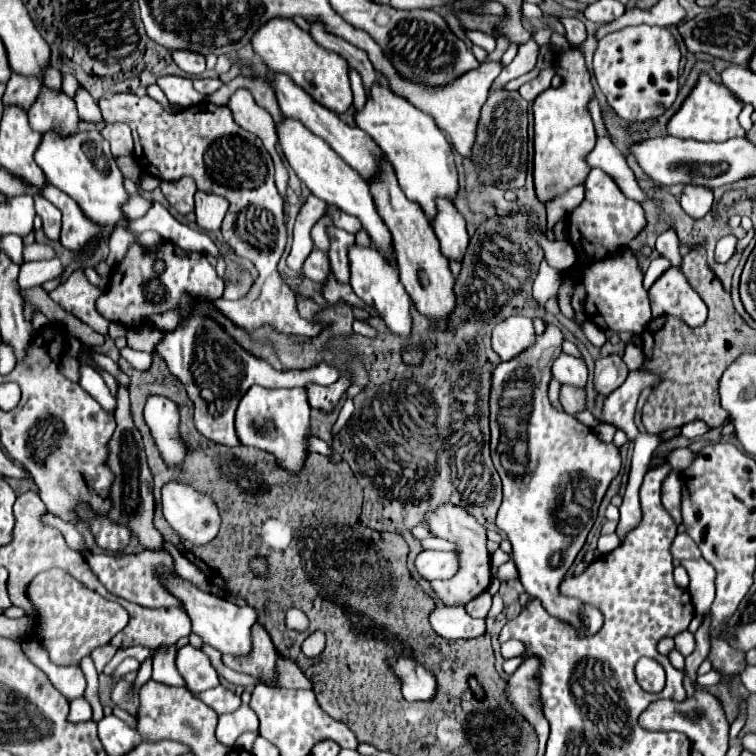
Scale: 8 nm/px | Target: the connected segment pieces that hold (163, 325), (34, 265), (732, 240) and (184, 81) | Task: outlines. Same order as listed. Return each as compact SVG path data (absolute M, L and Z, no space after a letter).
M168 312L164 316L154 316L150 322L152 322L152 326L156 326L160 330L172 330L180 322L180 312Z
M58 258L46 260L46 262L24 262L20 266L18 284L22 290L28 290L30 286L40 286L46 280L54 278L56 270L64 270L64 266L60 264Z
M724 236L718 240L718 246L716 246L716 260L718 262L728 262L730 256L736 252L736 242L738 238L736 236Z
M162 76L158 78L158 86L168 96L170 104L176 104L182 108L196 106L206 100L206 96L194 90L192 78L186 78L186 76Z

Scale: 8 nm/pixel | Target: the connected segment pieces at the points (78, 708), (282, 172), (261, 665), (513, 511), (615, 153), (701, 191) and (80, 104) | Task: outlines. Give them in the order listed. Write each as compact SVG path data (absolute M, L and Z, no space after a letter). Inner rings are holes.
M84 696L70 702L70 720L90 720L92 718L92 706Z
M278 152L272 154L274 166L276 166L276 188L280 192L280 196L284 198L284 214L288 214L288 196L286 196L286 188L288 188L288 170L282 162L282 156Z
M260 624L252 626L252 636L254 636L256 652L252 652L252 656L248 656L248 660L236 660L232 656L224 656L222 662L232 670L250 674L252 678L256 678L260 682L268 682L268 686L272 686L278 652L276 652L274 644L270 642L270 636L266 634L266 630Z
M546 324L544 334L536 336L534 344L520 352L516 358L508 362L500 362L492 370L490 378L490 454L496 472L502 478L502 506L496 516L496 526L508 536L512 544L512 560L516 562L520 582L524 590L542 600L544 608L552 612L552 616L564 618L566 622L574 624L580 628L582 634L592 634L600 630L602 616L596 608L582 604L576 598L566 598L560 596L558 586L564 578L564 574L572 568L572 562L576 554L580 552L594 520L596 520L596 510L600 506L600 500L610 486L612 478L620 472L622 459L619 448L612 442L602 444L600 439L592 429L578 422L574 416L568 416L566 412L558 412L550 400L548 400L548 384L552 380L552 364L554 360L562 354L562 342L564 334L560 328L554 324ZM576 482L586 482L588 488L592 490L590 498L574 498L574 504L564 504L564 494L568 484Z
M598 138L594 150L586 156L586 162L590 168L604 170L628 198L638 202L644 200L644 192L640 190L634 172L626 164L626 156L612 144L612 140Z
M688 186L688 188L684 188L684 192L682 192L680 204L682 204L684 212L686 212L690 218L700 220L700 218L704 218L704 216L710 212L712 200L714 200L714 198L712 198L712 190L710 190L710 188Z
M84 88L78 90L78 94L76 94L74 100L76 100L76 108L78 108L78 114L80 114L82 120L94 122L94 124L104 124L104 118L100 114L98 102Z

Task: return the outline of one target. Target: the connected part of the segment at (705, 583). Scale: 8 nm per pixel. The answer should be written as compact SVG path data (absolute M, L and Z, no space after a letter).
M682 560L680 562L690 574L690 596L696 614L706 616L714 600L714 572L706 560Z

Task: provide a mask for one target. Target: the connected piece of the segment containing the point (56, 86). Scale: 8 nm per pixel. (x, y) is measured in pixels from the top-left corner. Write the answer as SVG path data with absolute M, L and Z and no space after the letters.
M48 68L48 76L44 78L44 84L48 84L48 88L52 88L52 90L62 90L62 74L56 70L56 68Z

